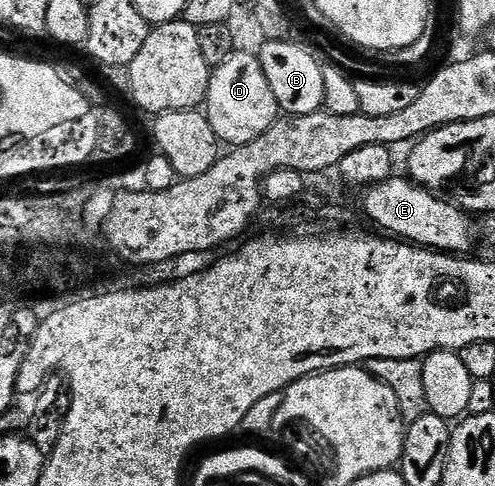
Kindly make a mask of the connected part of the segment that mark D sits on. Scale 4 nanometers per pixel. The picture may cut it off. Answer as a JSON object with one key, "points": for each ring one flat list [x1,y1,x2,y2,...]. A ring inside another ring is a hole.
{"points":[[238,50,222,66,211,69,208,77,206,115,210,126,214,126,216,139,224,146,237,146,254,142,270,130,270,126,281,115,274,90,262,74,259,55,255,51]]}

